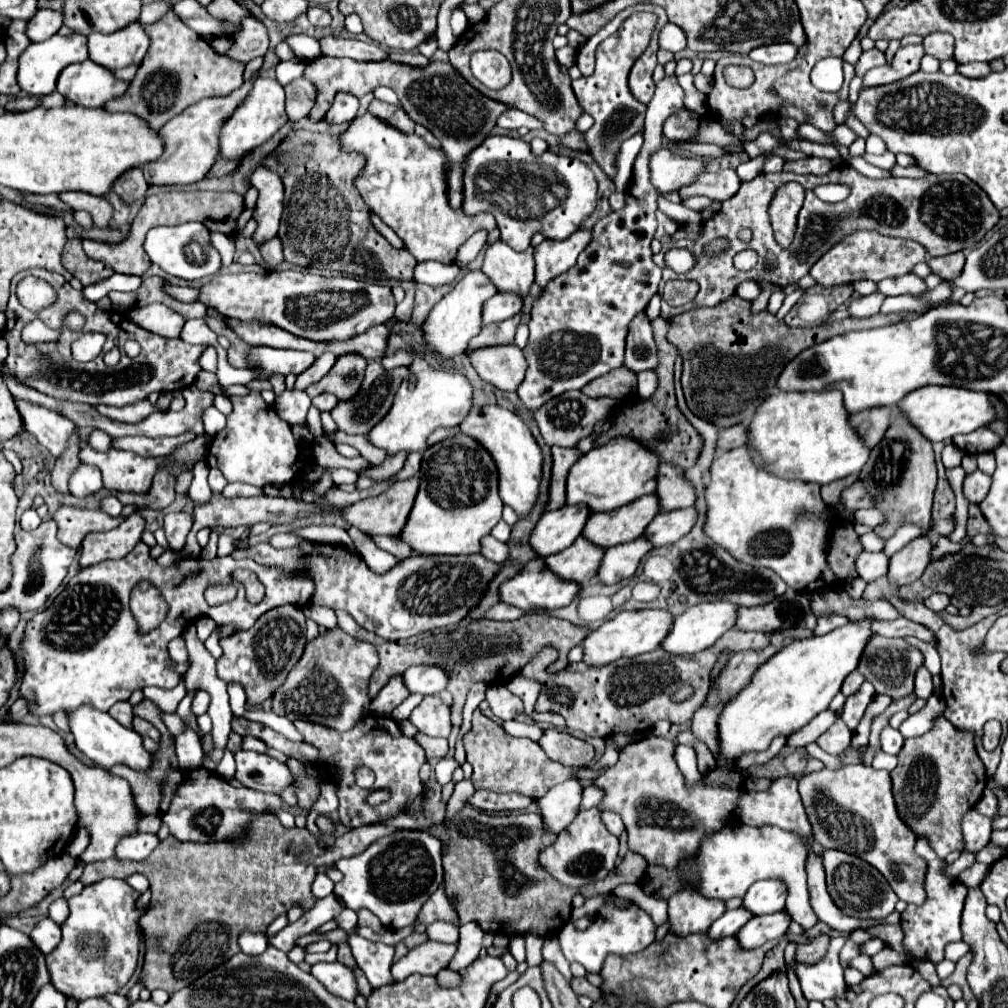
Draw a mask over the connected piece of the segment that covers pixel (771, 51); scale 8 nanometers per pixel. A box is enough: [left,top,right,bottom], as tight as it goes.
[749,43,797,65]

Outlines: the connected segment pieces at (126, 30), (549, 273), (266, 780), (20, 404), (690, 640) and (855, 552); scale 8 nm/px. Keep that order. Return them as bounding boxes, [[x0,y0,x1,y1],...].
[[89,21,151,69],[535,229,591,287],[235,749,293,795],[13,397,74,457],[663,601,737,655],[829,523,863,583]]

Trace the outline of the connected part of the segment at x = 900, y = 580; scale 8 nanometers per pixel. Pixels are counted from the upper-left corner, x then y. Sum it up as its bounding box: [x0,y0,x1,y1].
[889,537,935,585]

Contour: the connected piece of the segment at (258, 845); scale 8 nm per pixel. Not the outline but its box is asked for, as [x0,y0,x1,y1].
[80,813,399,993]

